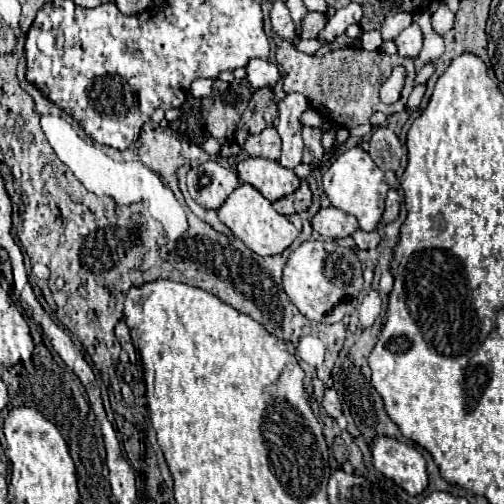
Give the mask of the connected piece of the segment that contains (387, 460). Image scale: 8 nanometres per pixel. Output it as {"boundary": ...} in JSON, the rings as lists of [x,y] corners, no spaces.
{"boundary":[[[377,437],[371,443],[371,451],[375,469],[393,479],[409,495],[419,495],[427,489],[427,463],[415,447],[389,437]]]}

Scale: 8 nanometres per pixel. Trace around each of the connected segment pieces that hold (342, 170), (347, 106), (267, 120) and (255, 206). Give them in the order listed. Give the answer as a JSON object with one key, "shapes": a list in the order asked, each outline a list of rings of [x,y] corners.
{"shapes":[[[[359,145],[347,151],[341,151],[335,157],[335,161],[331,161],[331,165],[323,171],[323,189],[333,207],[357,217],[359,227],[363,231],[375,231],[385,209],[385,197],[387,197],[389,185],[385,183],[383,171],[373,163],[367,151],[363,151]]],[[[273,35],[277,43],[276,61],[283,69],[283,89],[285,93],[301,93],[309,99],[311,107],[325,107],[325,115],[333,119],[339,127],[355,127],[367,123],[369,117],[381,109],[379,89],[383,81],[391,75],[391,71],[401,65],[405,67],[405,85],[401,93],[401,103],[397,103],[397,111],[405,109],[405,101],[413,91],[415,65],[411,59],[399,59],[397,55],[387,55],[383,51],[365,51],[361,47],[335,49],[325,57],[317,59],[315,55],[305,55],[289,45],[279,35]]],[[[263,87],[257,89],[249,101],[247,111],[241,117],[241,123],[237,127],[235,139],[239,145],[243,145],[243,141],[247,139],[247,135],[251,133],[261,133],[265,127],[271,127],[277,119],[279,111],[277,111],[277,101],[275,95],[271,91],[271,87]]],[[[239,185],[229,197],[227,201],[221,205],[221,209],[217,211],[219,219],[233,231],[235,237],[239,237],[253,253],[267,257],[267,255],[279,255],[283,253],[295,239],[297,239],[297,229],[295,225],[281,213],[277,213],[271,205],[271,201],[267,201],[253,185]]]]}

